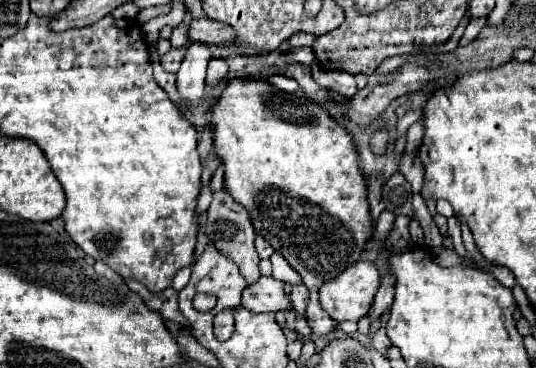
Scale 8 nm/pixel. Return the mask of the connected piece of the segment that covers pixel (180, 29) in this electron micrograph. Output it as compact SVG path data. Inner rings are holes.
M184 20L184 22L180 22L176 28L174 28L174 32L172 32L172 36L170 36L170 44L172 48L190 48L192 46L192 40L188 38L188 20Z

